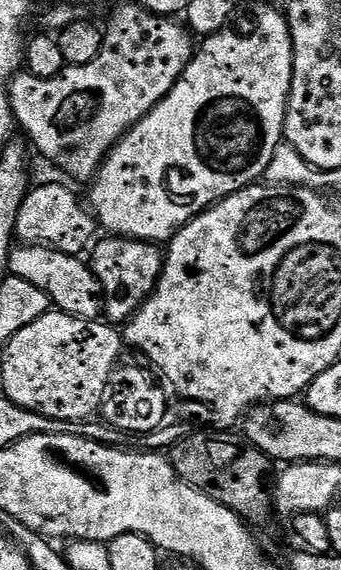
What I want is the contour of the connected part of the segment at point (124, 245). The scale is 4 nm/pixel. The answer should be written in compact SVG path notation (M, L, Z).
M109 235L95 241L91 249L90 267L98 278L104 295L103 315L113 325L120 326L130 321L155 289L163 270L165 253L161 245L147 240L130 240L126 236Z

